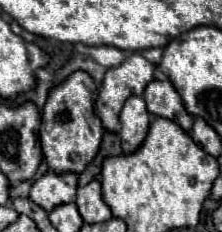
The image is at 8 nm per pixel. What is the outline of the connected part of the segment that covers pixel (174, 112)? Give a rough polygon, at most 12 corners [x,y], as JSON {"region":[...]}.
{"region":[[150,81],[144,91],[148,111],[176,121],[186,133],[192,115],[166,81]]}

